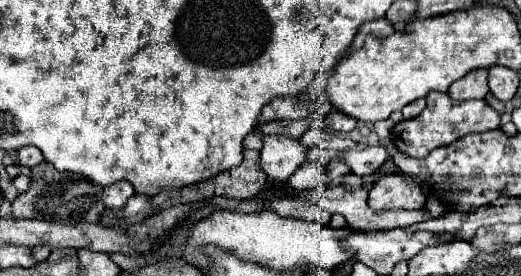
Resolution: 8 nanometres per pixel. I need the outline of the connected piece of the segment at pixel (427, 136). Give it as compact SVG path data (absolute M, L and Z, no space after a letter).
M431 92L427 96L427 108L419 116L400 122L398 130L394 126L391 140L399 152L408 150L405 152L406 155L413 158L424 158L434 149L447 146L465 134L496 129L500 126L500 120L500 115L485 100L455 102L449 98L447 92Z

